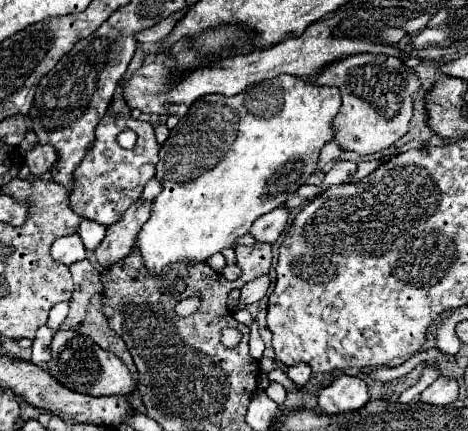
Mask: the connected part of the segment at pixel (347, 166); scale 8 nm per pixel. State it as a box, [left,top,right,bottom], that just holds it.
[321,161,357,189]

